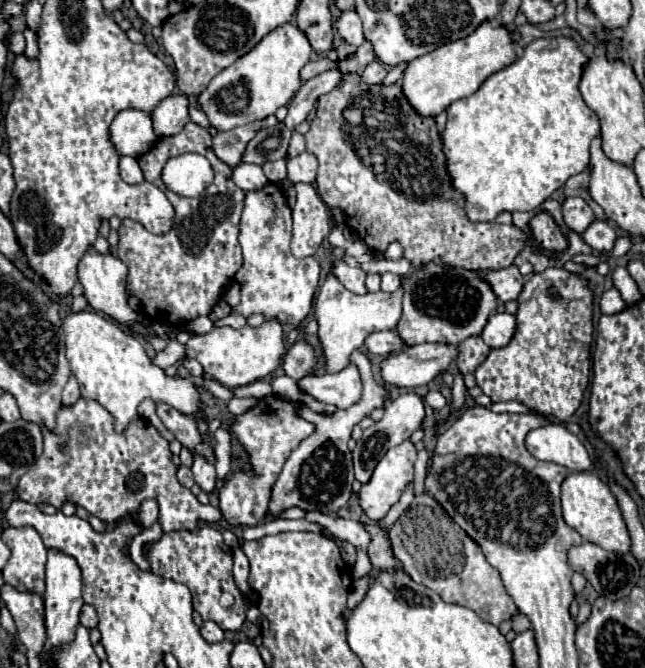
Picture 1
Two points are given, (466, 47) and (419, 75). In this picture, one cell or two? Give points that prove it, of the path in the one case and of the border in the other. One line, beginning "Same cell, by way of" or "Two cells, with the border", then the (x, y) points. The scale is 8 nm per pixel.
Same cell, by way of (445, 59)

